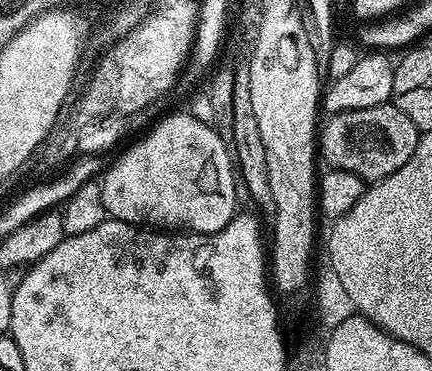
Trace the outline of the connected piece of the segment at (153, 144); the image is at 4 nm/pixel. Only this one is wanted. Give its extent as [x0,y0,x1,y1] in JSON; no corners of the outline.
[102,112,238,236]

